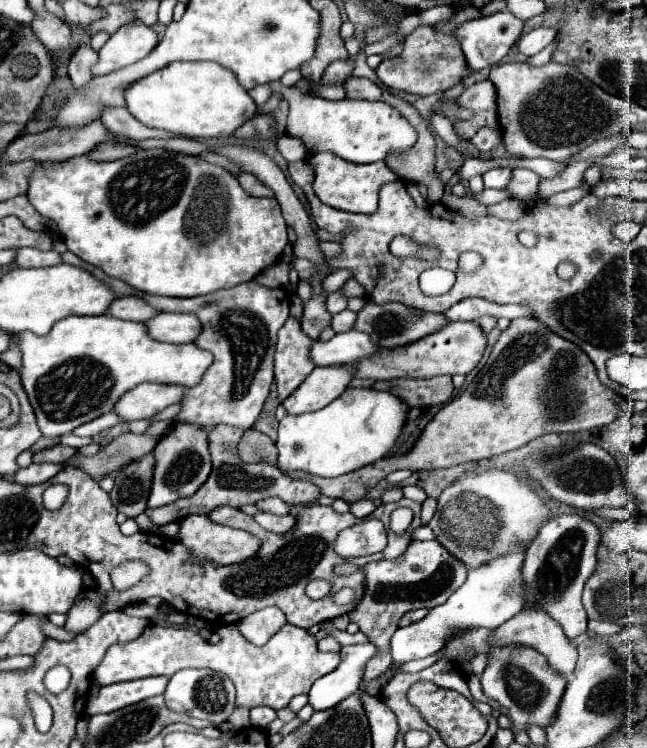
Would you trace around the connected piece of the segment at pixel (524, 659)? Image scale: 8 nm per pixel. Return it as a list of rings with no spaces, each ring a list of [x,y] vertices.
[[[489,646],[485,648],[485,652],[489,652],[491,658],[481,680],[483,692],[509,710],[507,718],[511,720],[513,730],[527,732],[529,726],[551,726],[551,722],[555,722],[555,710],[559,708],[567,680],[559,678],[559,674],[555,674],[555,670],[547,666],[547,658],[543,658],[543,654],[539,654],[535,648]]]

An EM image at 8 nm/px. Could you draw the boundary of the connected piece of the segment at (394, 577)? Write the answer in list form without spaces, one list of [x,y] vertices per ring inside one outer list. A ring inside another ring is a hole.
[[[437,540],[433,542],[411,542],[407,552],[397,560],[369,562],[363,568],[367,576],[367,590],[363,600],[353,612],[349,612],[351,622],[355,622],[361,632],[379,648],[379,654],[365,668],[365,682],[379,678],[391,666],[389,640],[399,628],[399,620],[405,612],[415,608],[435,608],[443,604],[467,578],[467,568],[453,554],[447,552]]]

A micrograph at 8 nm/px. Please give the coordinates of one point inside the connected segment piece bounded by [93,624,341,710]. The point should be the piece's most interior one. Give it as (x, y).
(289, 663)

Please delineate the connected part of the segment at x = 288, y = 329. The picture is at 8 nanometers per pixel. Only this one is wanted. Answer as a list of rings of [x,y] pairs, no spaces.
[[[289,318],[279,330],[275,350],[275,384],[279,402],[291,396],[315,368],[309,356],[311,342],[313,340],[301,332],[301,326],[295,318]]]

